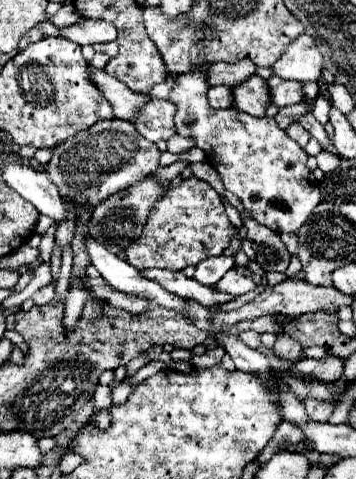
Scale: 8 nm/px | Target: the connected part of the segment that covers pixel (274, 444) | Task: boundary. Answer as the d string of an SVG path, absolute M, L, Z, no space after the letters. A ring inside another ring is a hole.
M280 423L278 431L274 433L274 437L270 439L270 443L264 447L264 451L258 455L258 463L266 463L270 461L270 457L274 453L278 453L280 449L286 449L288 443L298 443L298 441L304 441L302 439L302 431L298 427L292 427L290 423Z

